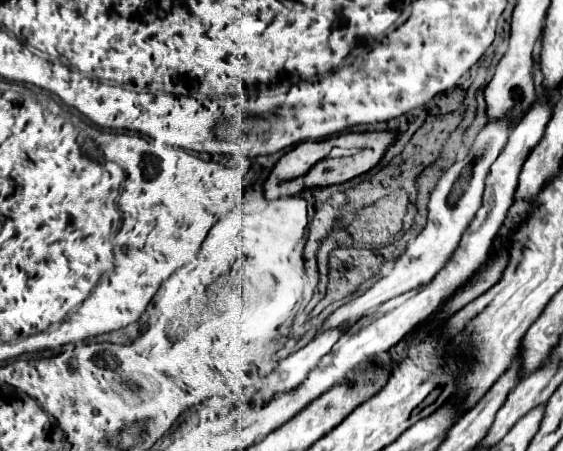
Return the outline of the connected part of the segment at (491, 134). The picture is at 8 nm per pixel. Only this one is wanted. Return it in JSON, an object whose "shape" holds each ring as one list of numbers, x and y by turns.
{"shape":[[504,117,502,121,496,123,486,123,484,129,478,133,474,145,468,149,464,159,458,159,438,181,436,189,430,195,428,201,428,223,422,229,422,233,406,247,406,251,394,261,394,267,380,279,376,281,364,295,352,299,350,303,338,307,322,325,322,329,336,329,340,325,348,325,348,321,356,323,358,319,362,319,368,311,380,307,384,301,398,297,410,289,422,287,424,283,432,281,432,277,444,267,444,263,448,261,448,257,452,255,452,251,456,249,464,229,468,227,468,223,474,219,476,211,482,205,482,191,484,191,484,179,490,171,490,165,496,161,496,157,500,155,500,149,504,149,506,141,510,135,510,121,508,117]]}

